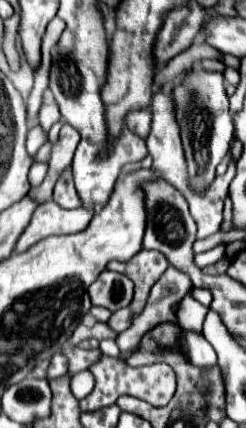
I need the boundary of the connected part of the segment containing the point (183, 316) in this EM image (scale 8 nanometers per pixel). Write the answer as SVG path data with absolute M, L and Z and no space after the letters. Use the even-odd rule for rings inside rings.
M193 288L187 292L187 296L181 300L181 310L177 312L179 324L183 326L183 330L193 330L193 332L203 332L203 320L207 314L207 308L203 304L199 304L193 296L191 296Z

